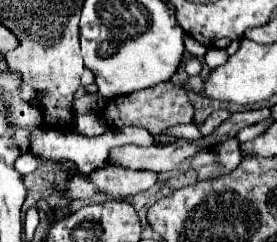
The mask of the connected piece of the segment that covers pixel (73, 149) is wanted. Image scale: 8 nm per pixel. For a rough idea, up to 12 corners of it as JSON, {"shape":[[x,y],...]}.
{"shape":[[137,125],[113,127],[99,137],[31,131],[31,153],[69,159],[81,173],[105,165],[111,147],[155,145]]}

